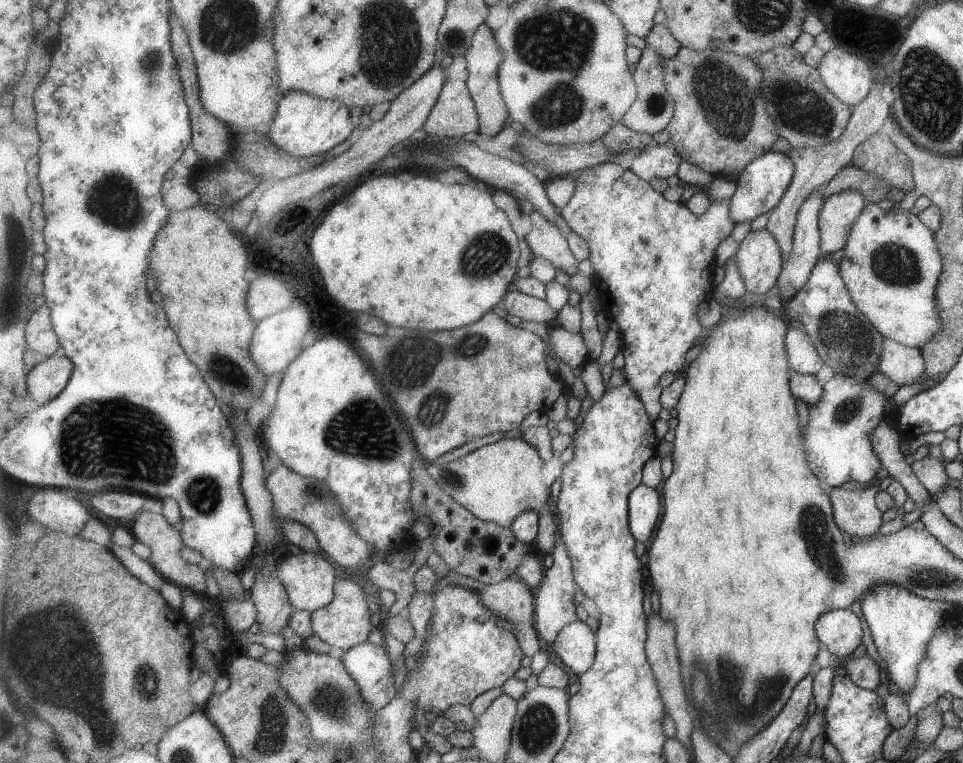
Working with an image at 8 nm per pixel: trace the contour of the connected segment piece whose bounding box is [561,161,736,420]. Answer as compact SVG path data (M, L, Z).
M607 161L598 167L593 167L592 169L587 169L583 172L575 174L578 182L577 192L575 196L572 197L571 202L568 202L561 212L569 223L570 230L578 232L581 236L584 236L590 244L591 256L593 266L596 270L596 276L598 282L604 282L605 287L601 288L603 292L608 296L607 301L611 302L613 309L617 311L614 313L614 317L620 326L619 332L623 338L623 344L621 346L621 352L624 355L624 372L626 373L625 378L627 382L637 391L640 399L643 401L649 416L653 420L659 418L659 412L661 412L661 397L664 387L661 384L661 379L664 374L669 371L683 373L687 368L685 364L685 356L687 352L700 342L705 334L706 329L703 324L699 322L697 318L697 310L699 310L699 304L703 301L707 301L711 298L711 293L713 293L714 284L712 283L712 275L714 267L714 254L717 252L717 248L721 246L721 242L725 241L727 236L731 236L731 232L735 230L736 222L731 218L730 206L732 203L731 199L723 199L722 201L717 201L712 203L709 210L704 215L697 216L691 209L686 205L685 202L676 203L667 200L664 193L660 193L657 189L653 188L653 185L646 180L643 180L640 176L637 176L636 172L632 169L623 170L621 166L617 163L612 163Z

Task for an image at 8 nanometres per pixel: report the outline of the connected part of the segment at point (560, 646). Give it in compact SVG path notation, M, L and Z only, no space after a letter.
M577 620L560 630L553 648L562 662L581 676L596 661L598 636L585 621Z

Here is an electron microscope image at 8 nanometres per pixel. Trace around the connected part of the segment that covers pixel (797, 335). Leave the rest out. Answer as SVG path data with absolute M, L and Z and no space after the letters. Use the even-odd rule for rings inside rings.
M803 327L791 328L786 336L786 349L792 373L814 375L823 366L824 362Z

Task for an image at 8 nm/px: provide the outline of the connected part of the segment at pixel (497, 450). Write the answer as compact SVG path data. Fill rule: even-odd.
M523 438L499 439L489 446L483 445L465 458L441 466L432 462L427 464L432 477L449 496L477 518L502 527L511 527L520 514L537 511L543 504L548 504L551 486L545 486L541 480L543 466L544 457Z

